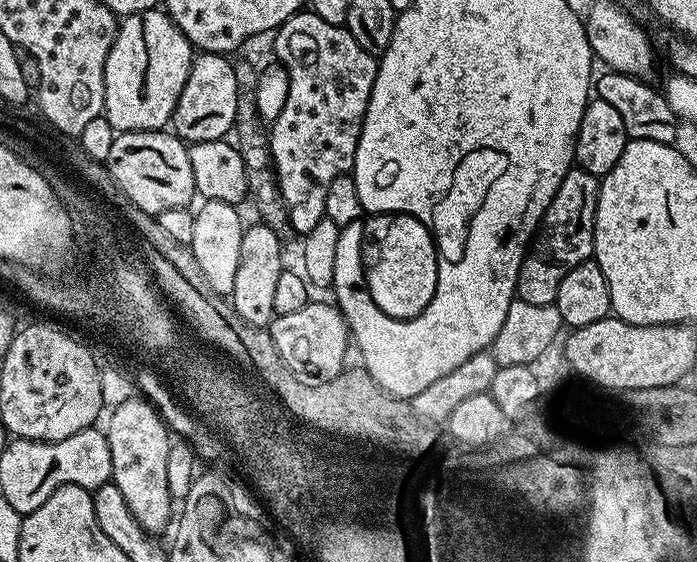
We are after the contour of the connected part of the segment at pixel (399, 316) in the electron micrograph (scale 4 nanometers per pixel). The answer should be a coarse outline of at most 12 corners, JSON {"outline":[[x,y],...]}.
{"outline":[[408,208],[392,240],[369,239],[355,287],[392,324],[440,292],[440,236]]}

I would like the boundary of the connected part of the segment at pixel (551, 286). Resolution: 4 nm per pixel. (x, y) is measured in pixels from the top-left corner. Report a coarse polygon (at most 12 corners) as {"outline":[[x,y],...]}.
{"outline":[[573,166],[520,267],[516,295],[555,304],[593,255],[600,180]]}

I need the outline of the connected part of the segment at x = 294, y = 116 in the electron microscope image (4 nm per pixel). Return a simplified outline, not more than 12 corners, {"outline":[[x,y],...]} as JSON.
{"outline":[[311,10],[275,29],[288,72],[269,152],[291,231],[351,173],[378,60]]}

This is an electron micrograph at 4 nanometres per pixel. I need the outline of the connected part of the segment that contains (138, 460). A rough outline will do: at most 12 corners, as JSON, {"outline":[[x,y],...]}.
{"outline":[[134,395],[107,413],[111,483],[145,526],[173,497],[173,433]]}

